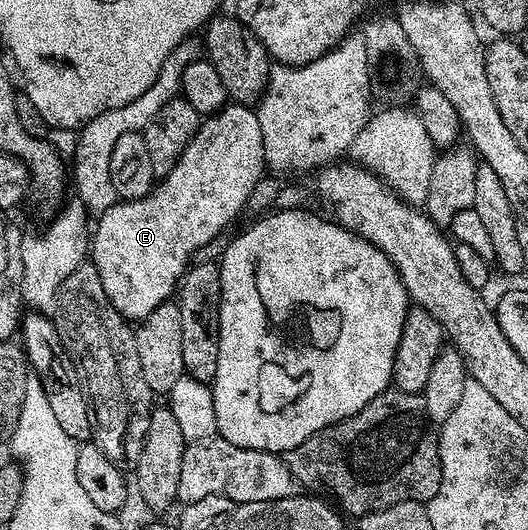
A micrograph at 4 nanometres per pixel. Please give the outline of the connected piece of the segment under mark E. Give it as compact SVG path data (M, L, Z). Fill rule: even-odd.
M232 102L200 122L199 132L192 135L173 169L156 182L151 192L140 199L118 201L98 216L96 223L99 224L96 227L94 224L89 239L89 259L97 273L101 273L101 283L105 285L105 293L109 293L109 301L113 301L124 319L142 321L157 309L157 305L168 302L176 294L183 272L196 258L199 248L209 245L213 237L224 234L228 230L226 227L242 213L247 198L265 174L264 157L256 112L250 106Z

